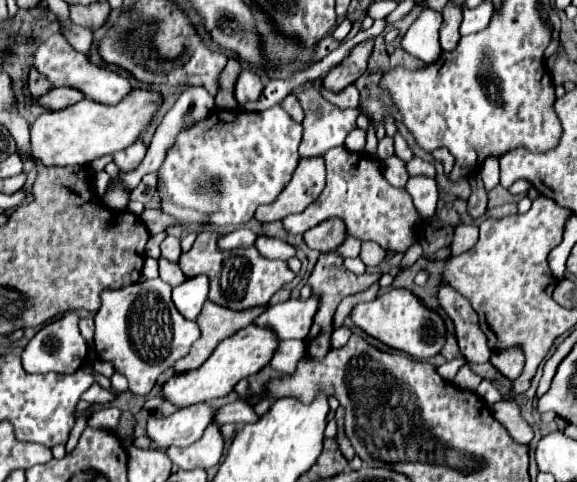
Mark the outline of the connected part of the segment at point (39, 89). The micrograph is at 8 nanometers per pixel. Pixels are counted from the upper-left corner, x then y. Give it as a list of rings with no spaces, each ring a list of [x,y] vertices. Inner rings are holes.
[[[31,69],[31,73],[29,73],[29,91],[31,91],[31,95],[37,99],[39,95],[49,93],[49,89],[53,89],[49,79],[45,79],[45,75],[41,75],[39,71]]]

